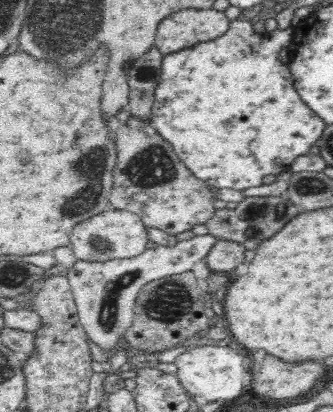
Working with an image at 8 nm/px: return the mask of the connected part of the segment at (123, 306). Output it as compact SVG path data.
M211 234L197 235L173 247L157 245L131 259L111 259L105 263L89 263L77 259L75 267L67 271L67 278L79 324L91 343L96 343L103 351L118 349L117 343L133 321L136 301L143 287L163 276L191 271L193 265L205 259L220 240Z

